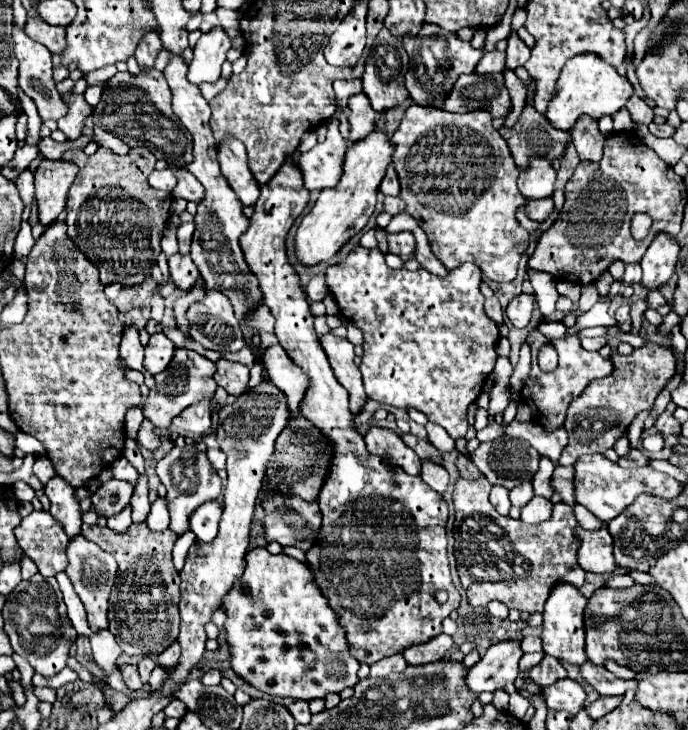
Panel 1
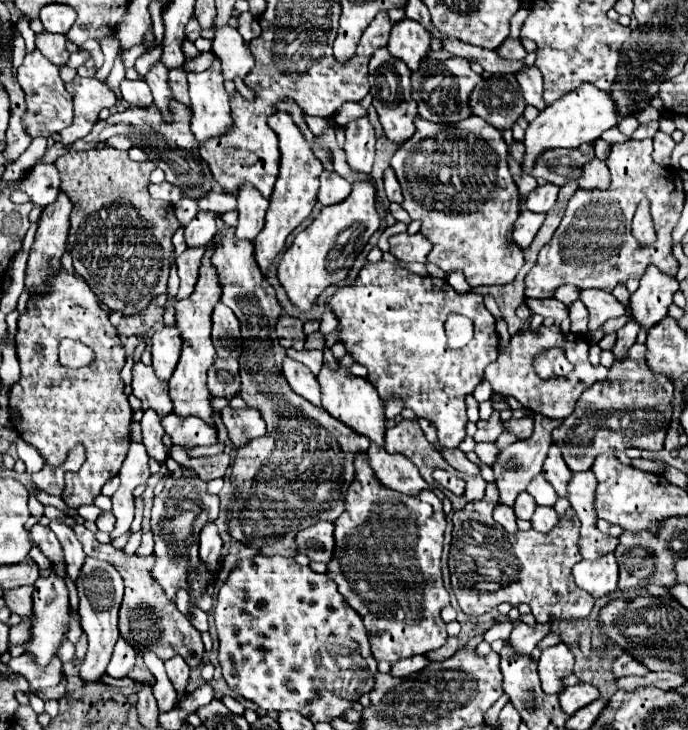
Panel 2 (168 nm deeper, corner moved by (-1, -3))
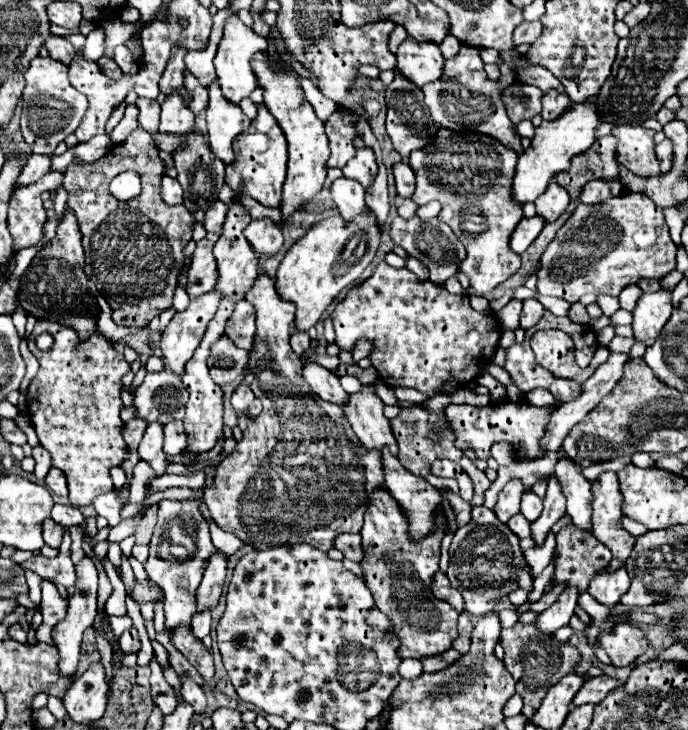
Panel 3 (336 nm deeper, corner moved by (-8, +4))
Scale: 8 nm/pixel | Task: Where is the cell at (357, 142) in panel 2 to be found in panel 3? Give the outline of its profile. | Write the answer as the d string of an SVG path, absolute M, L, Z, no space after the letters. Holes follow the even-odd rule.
M368 146L358 148L356 156L342 168L342 172L344 172L344 176L358 180L364 188L370 186L372 180L374 180L374 176L376 176L376 172L378 172L374 150L368 148Z

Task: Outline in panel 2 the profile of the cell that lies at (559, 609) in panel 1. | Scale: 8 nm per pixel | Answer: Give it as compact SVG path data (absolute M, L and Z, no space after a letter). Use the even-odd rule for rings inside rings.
M565 643L549 647L539 659L539 677L547 695L561 693L563 679L573 673L573 653Z

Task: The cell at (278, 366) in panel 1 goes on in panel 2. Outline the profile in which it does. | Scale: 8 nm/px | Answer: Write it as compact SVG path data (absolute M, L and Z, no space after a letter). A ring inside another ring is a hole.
M285 357L283 375L285 375L285 379L289 381L289 385L295 393L299 393L301 397L305 397L307 401L311 401L317 407L321 405L321 391L319 391L317 377L305 365Z

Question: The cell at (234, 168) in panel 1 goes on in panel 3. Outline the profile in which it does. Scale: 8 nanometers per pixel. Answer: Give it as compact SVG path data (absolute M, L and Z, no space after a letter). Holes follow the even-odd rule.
M270 218L252 220L244 228L244 236L258 254L268 254L268 256L274 256L284 242L280 228Z

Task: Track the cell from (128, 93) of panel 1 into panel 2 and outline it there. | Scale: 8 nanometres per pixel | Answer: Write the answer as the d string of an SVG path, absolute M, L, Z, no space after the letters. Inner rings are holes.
M171 101L171 113L175 117L175 121L171 125L167 125L161 119L161 113L155 105L147 107L147 109L139 109L139 107L129 107L125 113L113 113L105 123L99 121L93 131L99 137L99 143L113 137L113 135L127 135L129 139L133 139L133 143L143 149L149 157L149 161L153 161L159 169L165 171L165 179L171 185L177 185L183 193L183 197L189 197L193 201L197 201L197 197L205 197L205 193L209 193L213 189L213 177L209 173L209 165L205 165L205 161L201 161L199 155L199 145L189 129L191 125L191 109L179 101Z

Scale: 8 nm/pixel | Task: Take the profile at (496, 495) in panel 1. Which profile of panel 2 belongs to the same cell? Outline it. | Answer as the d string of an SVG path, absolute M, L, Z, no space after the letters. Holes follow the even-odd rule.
M497 505L497 507L495 507L495 513L493 513L493 519L495 519L501 527L505 527L509 533L517 533L517 517L515 517L515 513L513 513L511 507L507 507L507 505Z

